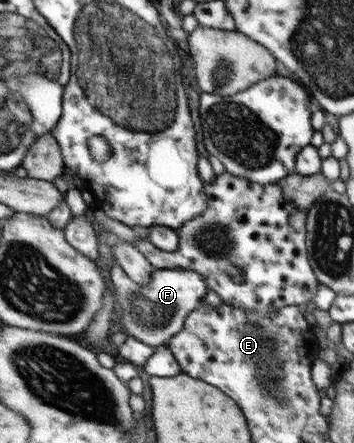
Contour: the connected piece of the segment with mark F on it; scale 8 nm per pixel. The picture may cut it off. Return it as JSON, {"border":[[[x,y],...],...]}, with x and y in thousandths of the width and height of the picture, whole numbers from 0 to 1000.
{"border":[[[328,589],[328,603],[302,621],[311,630],[316,666],[345,698],[345,718],[336,729],[347,734],[342,747],[362,758],[412,772],[432,786],[466,781],[494,752],[503,752],[531,709],[548,693],[559,693],[565,675],[590,657],[576,639],[576,625],[551,612],[494,603],[492,607],[432,605],[427,632],[415,641],[379,634],[342,598]]]}

